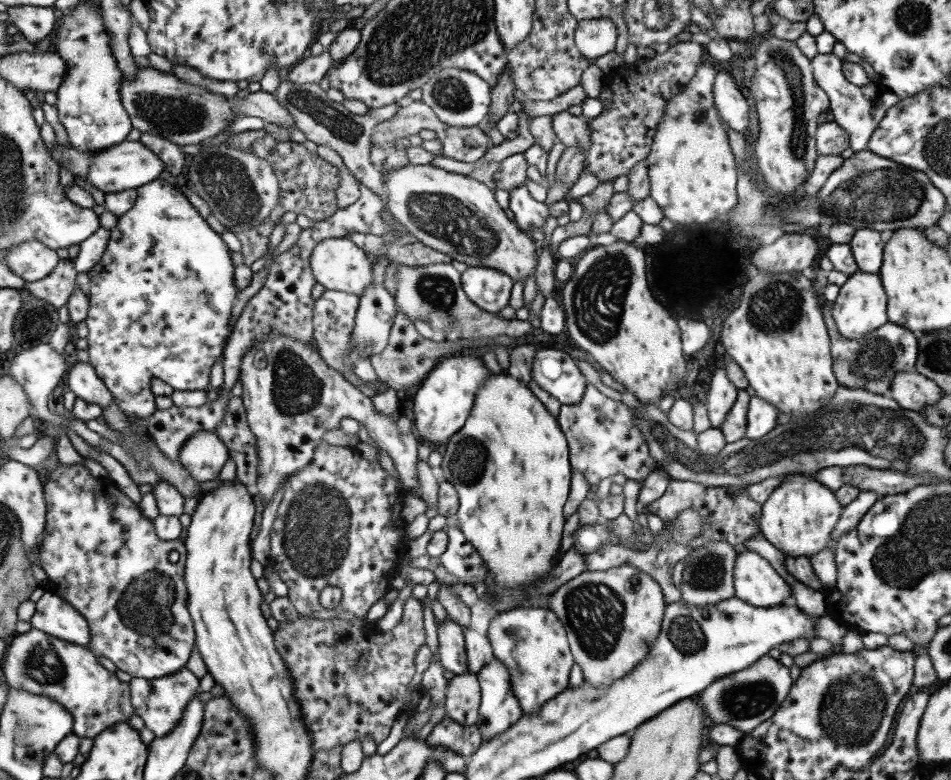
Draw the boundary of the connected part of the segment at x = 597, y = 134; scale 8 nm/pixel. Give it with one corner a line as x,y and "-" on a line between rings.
678,42
667,48
663,54
656,54
653,58
638,58
627,64
627,72
623,66
605,74
598,100
603,106
602,112
589,120
590,146
584,158
584,168
597,176
597,182
612,182
617,176
627,176
634,164
641,162
649,154
649,145
653,140
653,133
660,117
663,115
665,104
671,96
683,91
687,81
693,77
701,60
701,45
695,42

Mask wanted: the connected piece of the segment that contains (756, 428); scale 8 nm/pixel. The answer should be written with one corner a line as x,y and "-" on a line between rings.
757,396
749,398
746,410
745,437
758,439
777,425
777,409

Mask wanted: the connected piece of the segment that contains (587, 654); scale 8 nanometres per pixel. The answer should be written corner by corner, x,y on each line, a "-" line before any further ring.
619,565
602,571
583,571
546,596
544,606
555,613
562,624
573,662
581,668
582,680
590,687
606,687
623,677
647,654
648,646
660,631
665,609
661,588
649,574
631,565

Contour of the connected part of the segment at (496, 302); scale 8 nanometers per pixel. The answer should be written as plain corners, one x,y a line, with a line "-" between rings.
470,266
460,270
465,296
481,310
498,313
508,305
511,277
494,268

